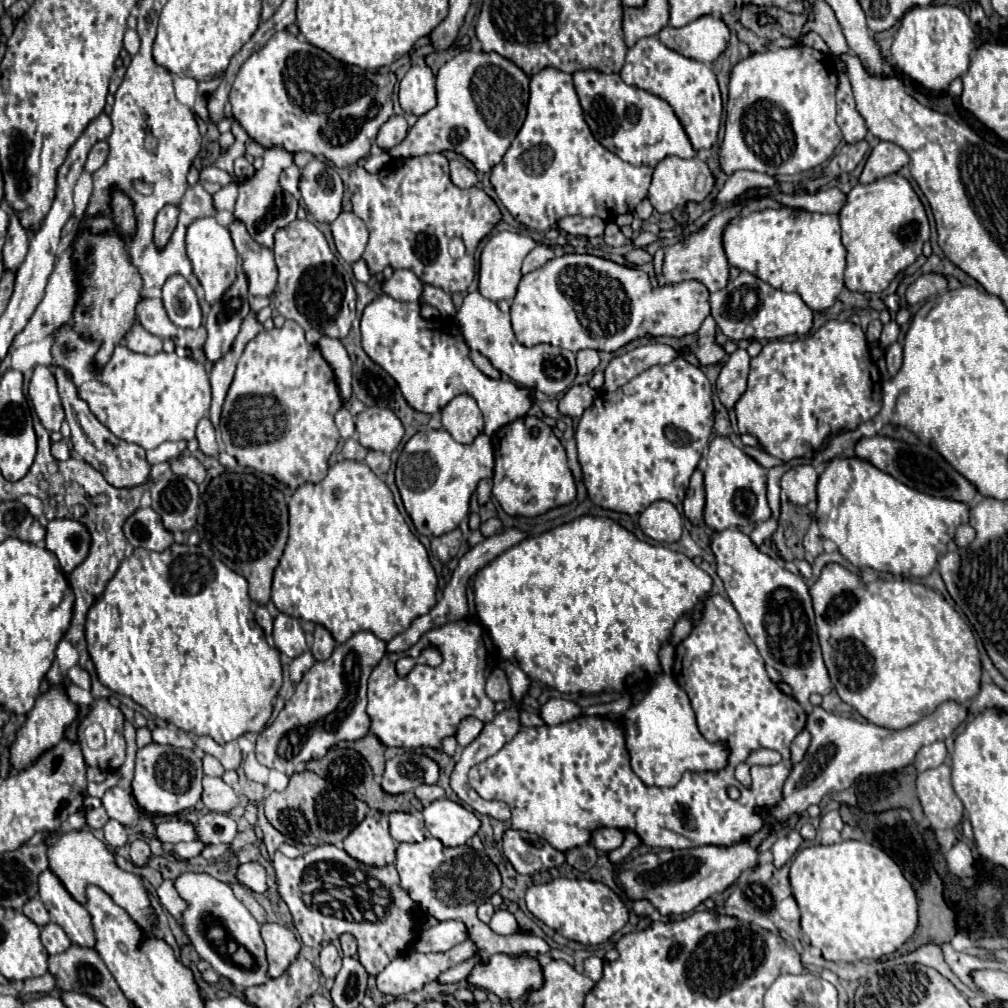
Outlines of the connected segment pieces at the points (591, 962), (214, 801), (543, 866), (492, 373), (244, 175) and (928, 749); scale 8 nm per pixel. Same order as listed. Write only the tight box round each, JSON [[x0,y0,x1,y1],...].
[[584,956,604,982],[202,776,238,812],[502,830,566,876],[470,352,502,378],[234,156,254,184],[914,742,946,772]]

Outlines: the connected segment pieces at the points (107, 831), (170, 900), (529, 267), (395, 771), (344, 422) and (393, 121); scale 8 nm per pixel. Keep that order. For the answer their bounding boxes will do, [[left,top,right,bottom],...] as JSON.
[[102,820,128,848],[156,880,186,920],[522,246,554,274],[382,752,438,794],[336,408,356,440],[376,116,408,150]]

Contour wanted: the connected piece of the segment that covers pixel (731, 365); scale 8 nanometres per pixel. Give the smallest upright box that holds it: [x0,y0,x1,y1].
[716,348,750,408]

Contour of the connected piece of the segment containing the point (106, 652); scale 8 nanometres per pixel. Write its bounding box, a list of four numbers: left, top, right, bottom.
[86,544,282,744]

